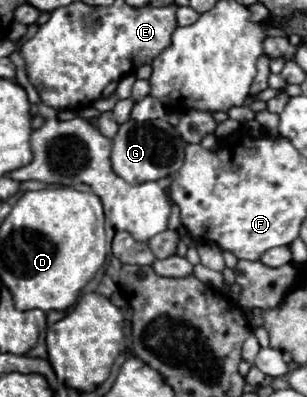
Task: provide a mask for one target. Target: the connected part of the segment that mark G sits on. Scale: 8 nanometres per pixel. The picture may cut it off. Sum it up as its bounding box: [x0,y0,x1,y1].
[111,120,185,184]

